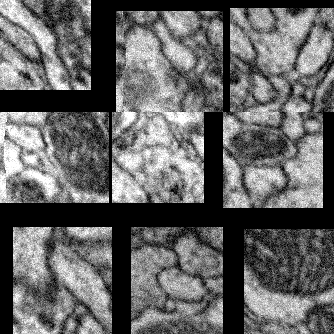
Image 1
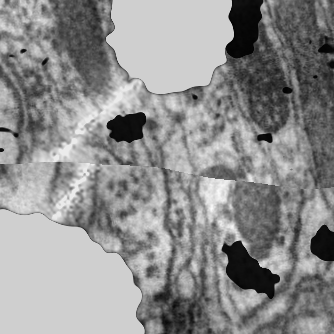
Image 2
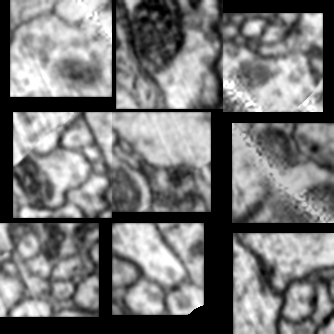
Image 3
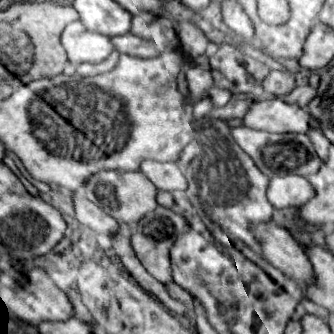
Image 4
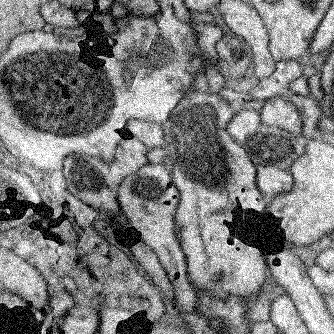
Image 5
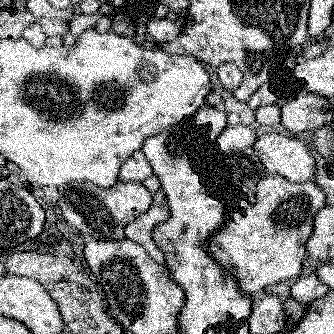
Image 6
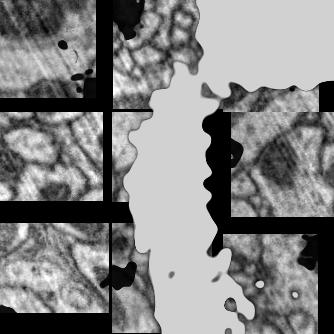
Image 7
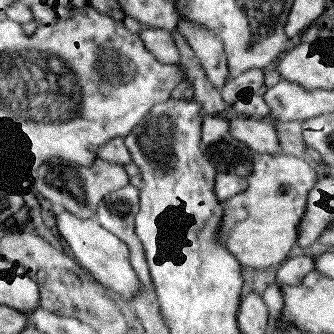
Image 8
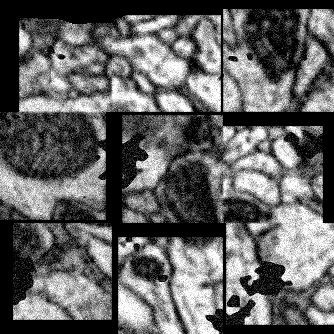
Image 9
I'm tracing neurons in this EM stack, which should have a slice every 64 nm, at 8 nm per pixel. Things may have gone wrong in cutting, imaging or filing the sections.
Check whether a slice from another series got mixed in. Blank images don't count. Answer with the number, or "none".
2

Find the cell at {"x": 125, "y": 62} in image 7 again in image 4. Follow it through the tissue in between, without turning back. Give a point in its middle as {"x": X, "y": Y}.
{"x": 81, "y": 46}

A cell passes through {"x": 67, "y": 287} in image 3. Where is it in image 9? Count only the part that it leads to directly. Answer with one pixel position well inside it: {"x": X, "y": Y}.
{"x": 264, "y": 163}

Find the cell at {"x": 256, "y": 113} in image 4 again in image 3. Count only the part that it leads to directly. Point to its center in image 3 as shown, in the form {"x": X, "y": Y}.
{"x": 328, "y": 141}

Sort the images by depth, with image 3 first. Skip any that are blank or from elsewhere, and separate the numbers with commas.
3, 6, 7, 8, 9, 5, 1, 4

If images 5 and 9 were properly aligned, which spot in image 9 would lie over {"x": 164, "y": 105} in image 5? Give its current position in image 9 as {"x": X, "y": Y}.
{"x": 155, "y": 170}

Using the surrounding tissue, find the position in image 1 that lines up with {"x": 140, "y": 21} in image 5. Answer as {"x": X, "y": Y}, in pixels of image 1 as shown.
{"x": 134, "y": 33}

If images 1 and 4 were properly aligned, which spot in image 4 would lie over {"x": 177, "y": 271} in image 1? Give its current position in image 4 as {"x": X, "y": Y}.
{"x": 76, "y": 30}

